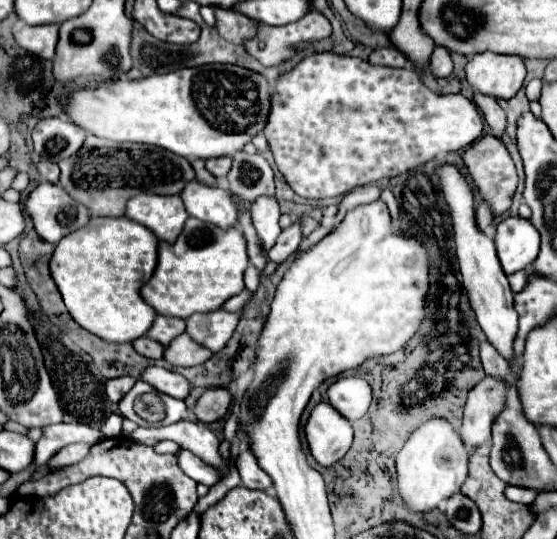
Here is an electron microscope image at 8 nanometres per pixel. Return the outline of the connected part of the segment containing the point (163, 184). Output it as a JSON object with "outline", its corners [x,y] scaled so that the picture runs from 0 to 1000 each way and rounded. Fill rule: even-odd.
{"outline":[[[158,250],[158,254],[154,254],[154,262],[151,262],[147,276],[144,276],[133,291],[122,291],[118,299],[108,299],[104,306],[108,306],[108,343],[111,343],[111,351],[118,351],[118,358],[126,358],[126,365],[133,365],[133,373],[144,373],[144,380],[154,380],[154,388],[162,388],[162,399],[165,399],[165,403],[219,403],[219,399],[223,399],[226,373],[230,373],[233,365],[248,362],[248,358],[320,362],[320,358],[327,358],[327,351],[334,347],[334,340],[348,336],[348,328],[352,328],[352,321],[348,321],[348,314],[345,314],[341,299],[338,299],[338,295],[330,295],[330,291],[320,291],[316,284],[305,284],[305,280],[298,280],[298,276],[284,276],[284,273],[276,273],[276,269],[248,269],[248,265],[223,265],[223,269],[212,269],[208,262],[183,258],[183,254],[169,254],[169,250]]]}

